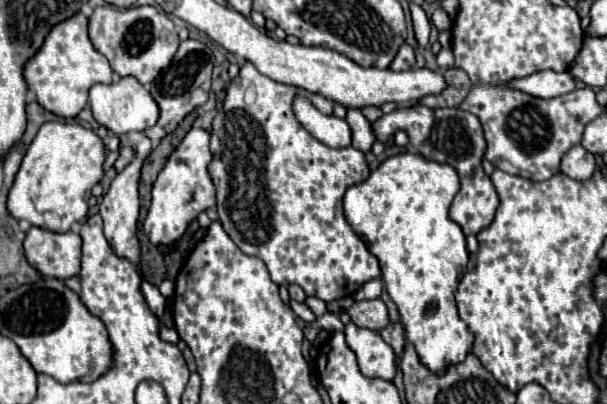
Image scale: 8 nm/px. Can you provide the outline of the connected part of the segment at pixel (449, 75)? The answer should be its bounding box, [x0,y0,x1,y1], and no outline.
[420,68,472,108]

